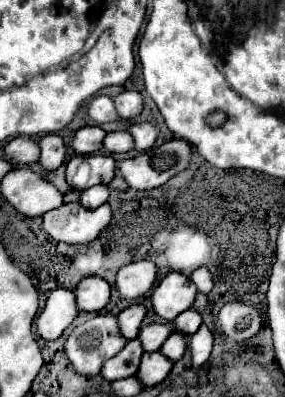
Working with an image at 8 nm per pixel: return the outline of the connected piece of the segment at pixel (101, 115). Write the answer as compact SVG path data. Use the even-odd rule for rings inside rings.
M97 95L87 103L87 115L95 125L107 123L107 121L115 121L119 115L115 111L113 99L107 95Z

